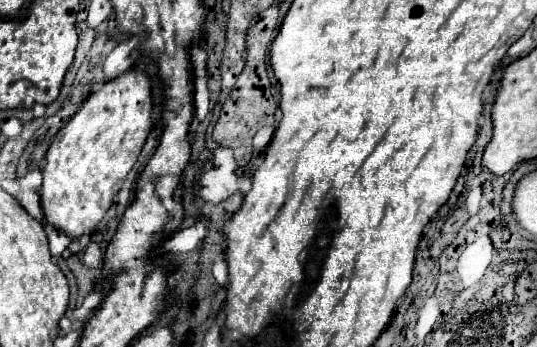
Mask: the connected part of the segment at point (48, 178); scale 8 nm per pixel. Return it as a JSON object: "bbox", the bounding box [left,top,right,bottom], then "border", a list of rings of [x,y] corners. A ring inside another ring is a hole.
{"bbox":[39,70,153,240],"border":[[[127,70],[125,74],[107,82],[99,92],[89,96],[79,108],[79,112],[57,132],[45,156],[43,186],[39,190],[41,208],[49,226],[67,234],[71,240],[81,238],[89,230],[97,230],[99,222],[113,206],[117,192],[121,190],[127,174],[131,172],[143,150],[143,144],[151,130],[151,108],[153,106],[149,78],[143,72]]]}

